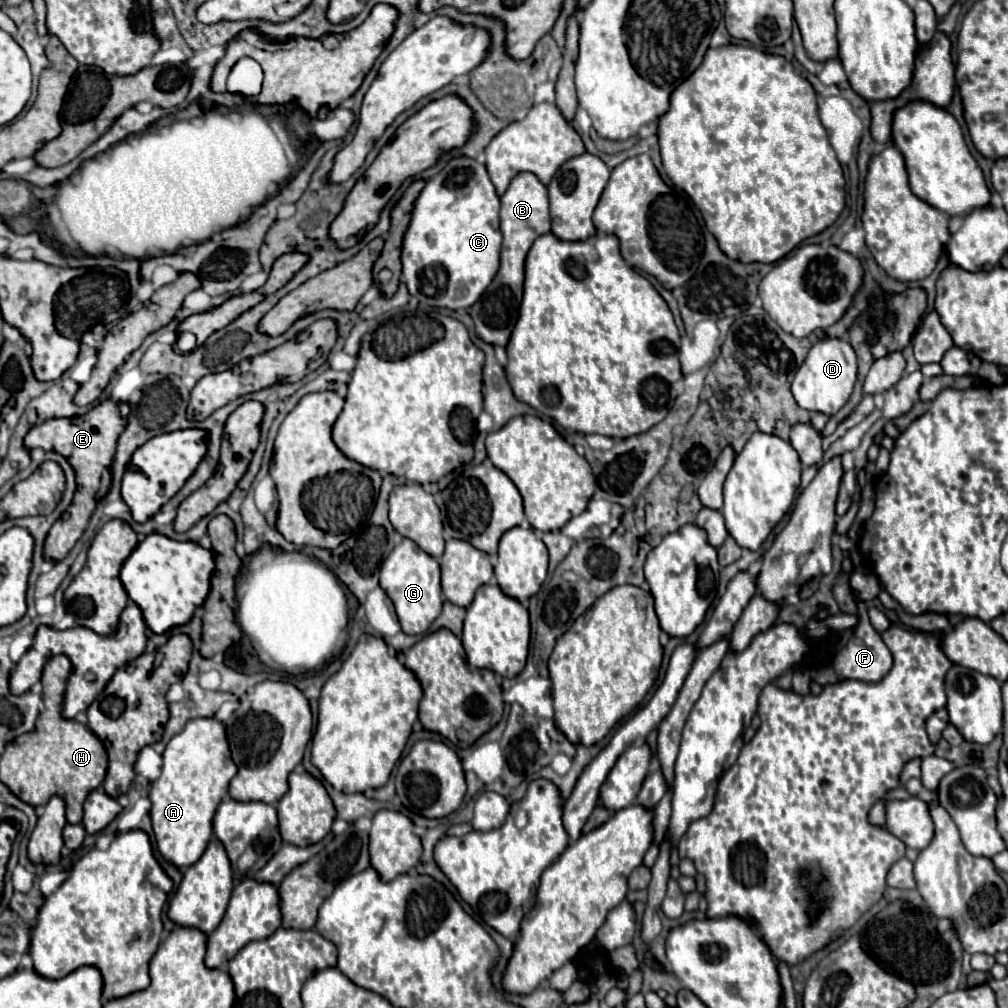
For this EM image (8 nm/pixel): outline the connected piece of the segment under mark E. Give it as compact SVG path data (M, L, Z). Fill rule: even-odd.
M103 401L95 405L91 411L87 411L83 417L73 417L73 419L47 419L39 425L35 425L23 445L25 449L45 449L45 451L55 451L63 455L69 465L75 471L75 481L77 481L77 491L73 497L73 503L67 507L67 511L57 519L57 523L51 527L45 545L43 545L43 555L47 561L61 561L65 555L71 551L71 547L77 543L81 533L87 527L87 521L91 513L95 511L97 499L99 499L99 487L101 487L101 475L103 469L107 469L113 463L113 451L119 433L125 429L125 419L129 413L127 403L113 403L113 401Z

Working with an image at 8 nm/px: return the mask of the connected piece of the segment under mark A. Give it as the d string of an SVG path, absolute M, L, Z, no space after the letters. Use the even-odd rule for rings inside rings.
M197 717L191 719L181 733L177 733L163 751L163 767L159 779L153 781L149 799L153 803L151 807L151 821L153 831L157 839L159 853L179 869L185 869L193 865L205 851L211 835L213 835L213 815L217 811L217 805L227 797L229 781L235 777L237 765L231 759L229 743L227 743L227 731L225 725L215 717Z

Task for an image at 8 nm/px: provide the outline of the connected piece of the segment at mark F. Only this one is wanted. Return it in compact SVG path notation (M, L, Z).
M853 591L857 600L857 614L860 616L859 625L853 631L851 639L847 641L847 645L837 653L837 657L833 659L833 669L837 673L839 679L859 679L859 681L881 681L893 665L893 657L889 647L883 643L881 635L871 627L868 617L868 605L862 601L857 591Z

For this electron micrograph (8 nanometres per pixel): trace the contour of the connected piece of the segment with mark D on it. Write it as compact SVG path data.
M837 337L819 339L807 353L803 365L797 369L791 391L795 401L807 411L821 411L825 415L837 413L849 399L857 379L857 357L849 341Z

